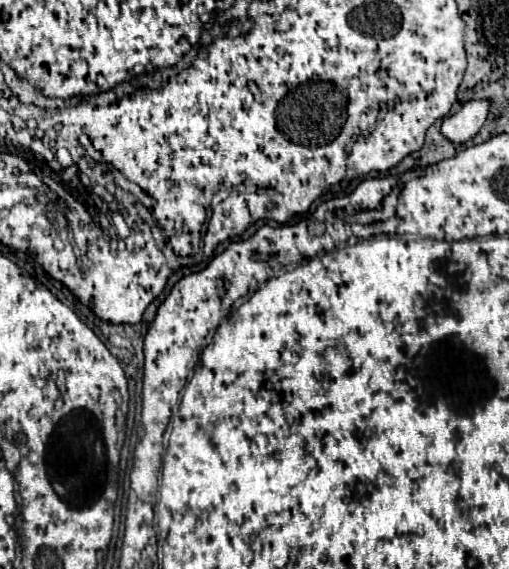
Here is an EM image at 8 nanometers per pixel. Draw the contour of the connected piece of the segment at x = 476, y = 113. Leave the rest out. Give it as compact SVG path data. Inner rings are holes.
M467 101L457 113L445 117L441 135L453 143L467 143L477 135L489 113L489 101Z

